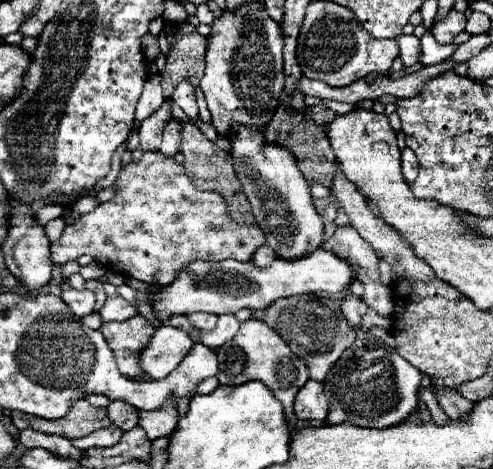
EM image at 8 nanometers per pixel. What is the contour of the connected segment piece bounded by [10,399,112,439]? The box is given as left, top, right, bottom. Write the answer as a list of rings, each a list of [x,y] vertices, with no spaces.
[[[86,399],[76,401],[70,407],[70,411],[66,413],[66,417],[56,419],[56,421],[40,419],[40,417],[26,415],[26,413],[20,413],[20,411],[12,411],[10,417],[12,417],[12,423],[18,429],[26,429],[30,425],[32,429],[38,429],[42,433],[62,435],[62,437],[68,437],[68,439],[80,439],[80,437],[90,435],[96,429],[102,429],[102,427],[110,427],[112,425],[106,409],[94,407]]]

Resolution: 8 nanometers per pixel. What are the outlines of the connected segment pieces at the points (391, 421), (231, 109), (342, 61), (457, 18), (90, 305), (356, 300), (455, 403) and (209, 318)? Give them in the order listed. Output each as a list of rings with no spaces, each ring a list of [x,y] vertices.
[[[358,337],[326,375],[324,393],[330,403],[330,413],[326,421],[330,425],[350,421],[352,425],[374,429],[394,427],[416,413],[420,381],[422,371],[400,357],[392,347],[376,337]]]
[[[262,1],[240,5],[236,11],[224,9],[210,27],[212,33],[206,37],[206,71],[200,79],[200,89],[208,101],[212,125],[220,135],[226,135],[234,123],[266,125],[280,105],[280,91],[284,89],[282,27],[272,17],[266,17]]]
[[[310,1],[310,5],[306,9],[304,25],[302,25],[300,35],[298,35],[296,55],[298,55],[298,63],[300,63],[300,69],[302,69],[304,77],[324,81],[330,87],[346,87],[346,85],[352,85],[354,81],[366,77],[368,73],[388,73],[390,67],[392,67],[392,61],[398,57],[398,41],[396,39],[376,39],[376,37],[372,37],[366,29],[362,29],[356,15],[350,9],[346,9],[338,3]]]
[[[450,11],[450,15],[438,23],[436,27],[432,27],[432,35],[434,39],[440,43],[440,45],[446,45],[446,43],[452,43],[454,37],[458,33],[462,33],[466,27],[466,17],[464,13],[458,13],[458,11]]]
[[[66,289],[62,291],[62,299],[68,303],[68,307],[74,311],[76,317],[84,317],[88,313],[94,311],[94,303],[96,297],[92,291],[84,289],[84,291],[76,291],[76,289]]]
[[[348,293],[342,301],[340,301],[340,309],[344,313],[344,317],[354,325],[354,329],[360,327],[360,319],[362,315],[368,311],[368,305],[362,297],[356,297],[352,293]]]
[[[440,389],[440,393],[434,393],[440,407],[444,409],[444,413],[450,417],[450,419],[460,419],[460,417],[466,417],[470,415],[470,409],[474,407],[472,401],[466,401],[462,395],[458,393],[452,393],[448,389]]]
[[[193,313],[189,315],[190,324],[200,331],[206,331],[206,329],[214,329],[214,325],[217,323],[218,316],[209,313]]]

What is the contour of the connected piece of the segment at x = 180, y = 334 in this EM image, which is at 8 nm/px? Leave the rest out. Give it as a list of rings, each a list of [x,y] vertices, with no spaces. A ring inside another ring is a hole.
[[[158,327],[150,343],[140,353],[142,375],[148,379],[166,377],[180,365],[192,345],[194,341],[186,331],[176,327]]]

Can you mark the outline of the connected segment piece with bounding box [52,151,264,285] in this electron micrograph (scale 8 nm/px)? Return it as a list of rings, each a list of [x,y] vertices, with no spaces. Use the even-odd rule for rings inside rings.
[[[148,151],[138,163],[130,163],[128,167],[120,169],[114,185],[116,193],[108,203],[98,205],[92,213],[86,213],[78,221],[66,225],[62,237],[52,243],[52,261],[56,265],[76,261],[80,255],[90,255],[108,271],[116,271],[126,277],[130,275],[144,283],[168,285],[182,269],[186,269],[190,261],[250,261],[254,251],[264,245],[264,233],[258,225],[238,225],[222,215],[224,201],[220,195],[196,189],[194,183],[184,175],[182,165],[158,151]]]

